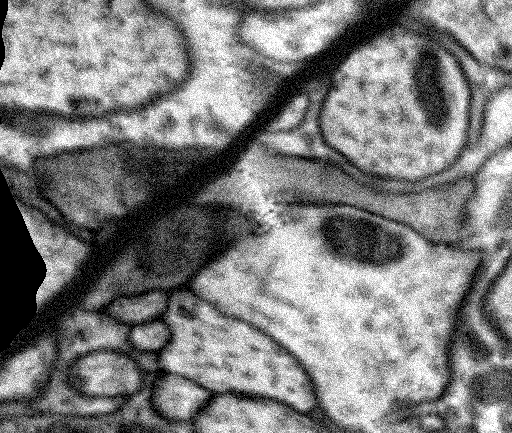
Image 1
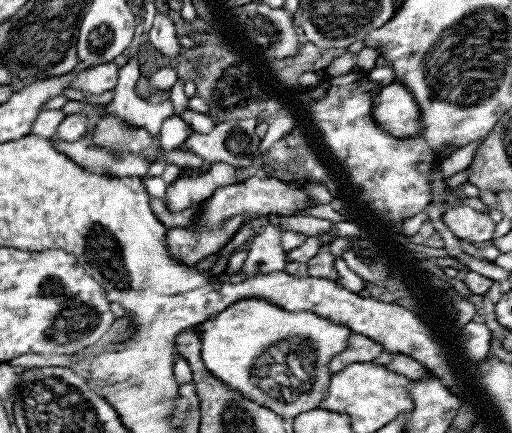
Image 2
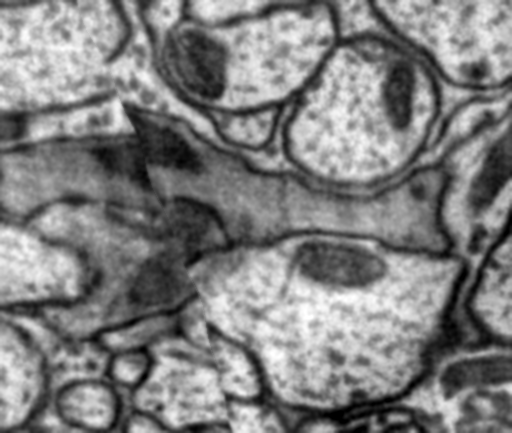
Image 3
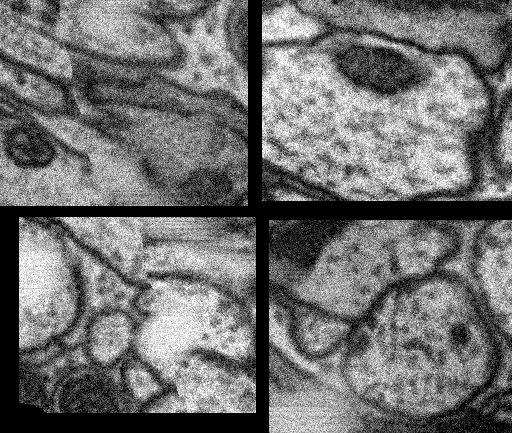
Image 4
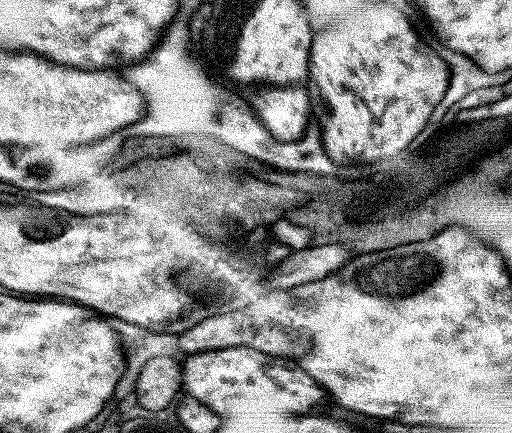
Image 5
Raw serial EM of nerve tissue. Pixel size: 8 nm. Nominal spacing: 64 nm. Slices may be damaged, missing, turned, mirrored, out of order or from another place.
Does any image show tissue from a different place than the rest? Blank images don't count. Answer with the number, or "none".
2

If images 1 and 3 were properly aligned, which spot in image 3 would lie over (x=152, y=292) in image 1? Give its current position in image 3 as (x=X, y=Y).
(x=129, y=326)

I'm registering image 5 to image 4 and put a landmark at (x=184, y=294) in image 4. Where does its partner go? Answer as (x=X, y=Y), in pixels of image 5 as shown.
(x=223, y=362)

